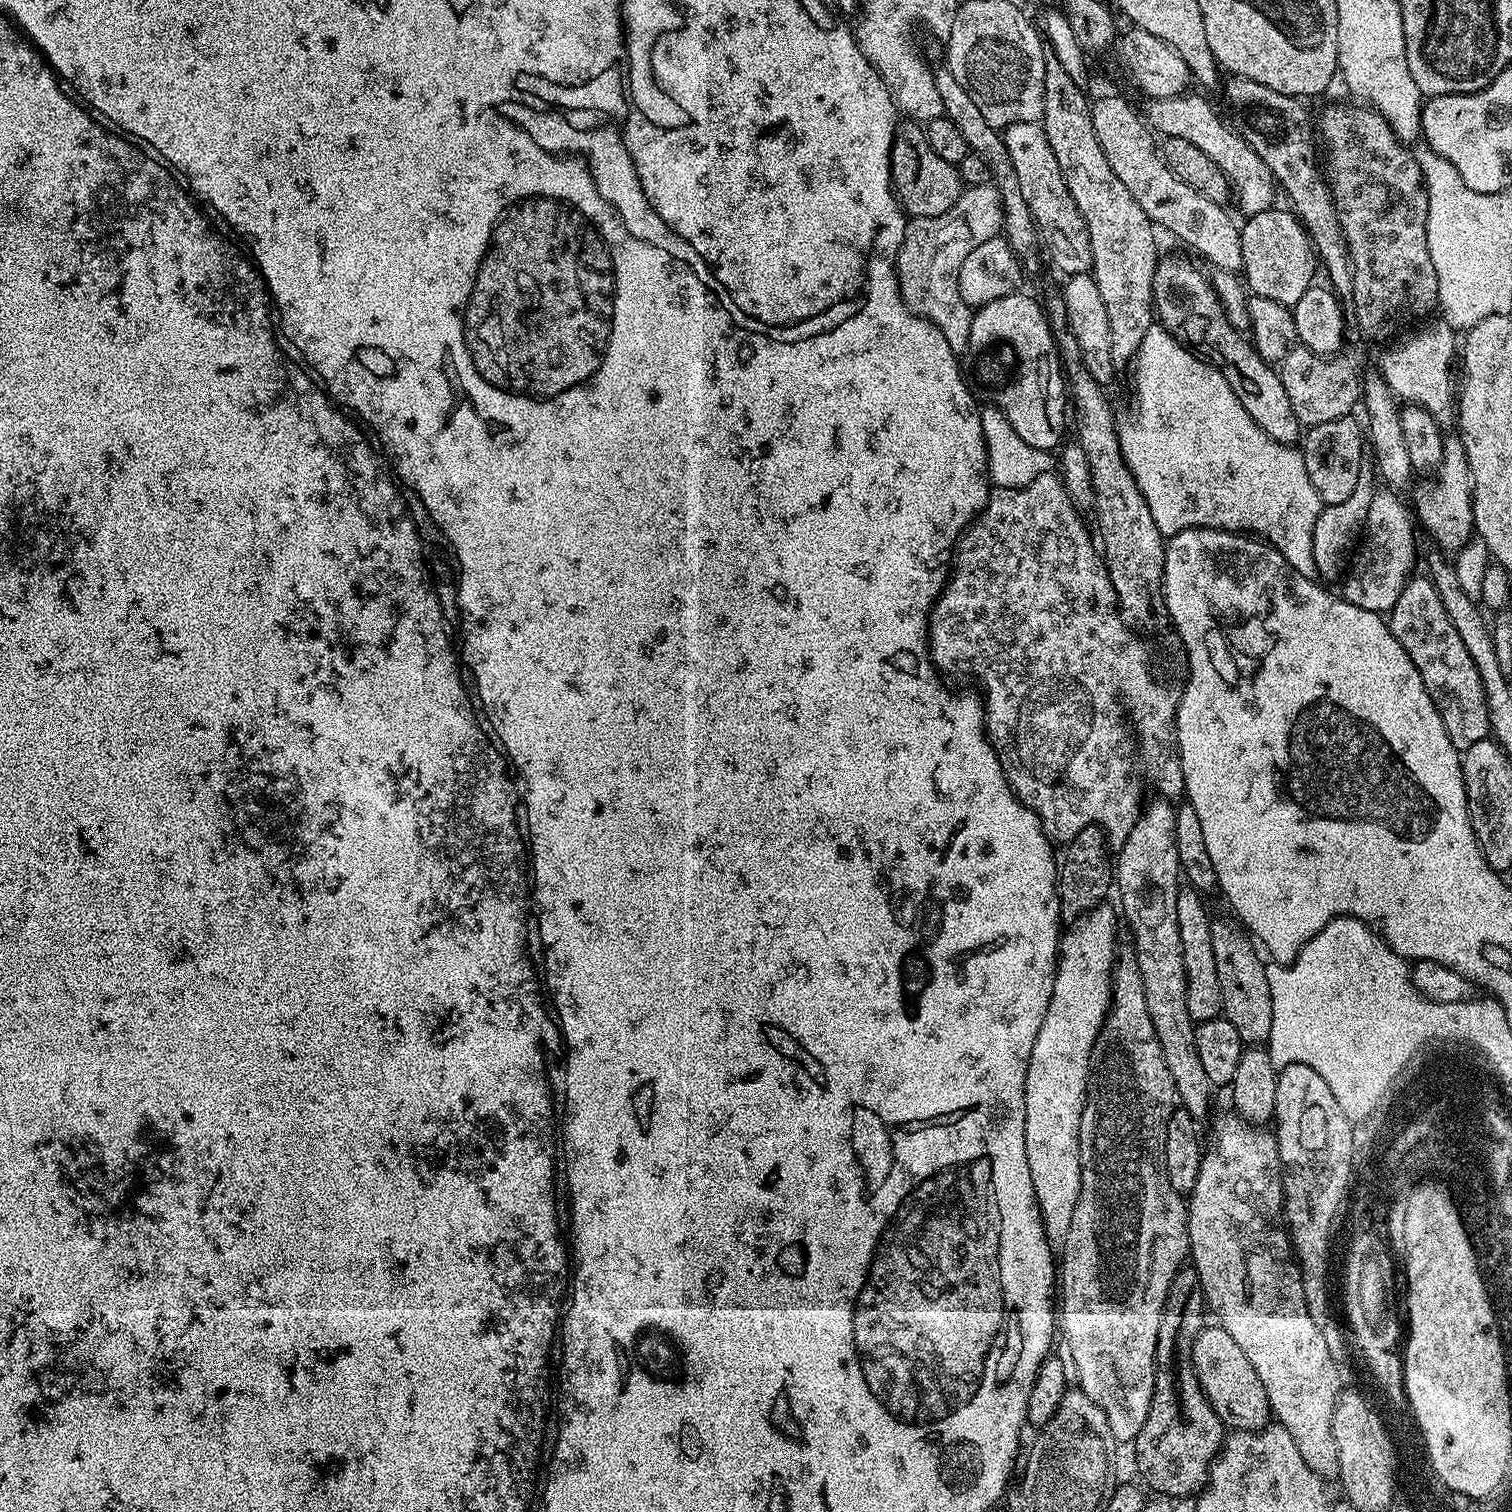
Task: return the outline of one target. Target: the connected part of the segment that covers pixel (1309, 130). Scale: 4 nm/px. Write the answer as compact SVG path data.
M1232 76L1223 81L1222 88L1228 91L1231 127L1247 142L1250 150L1270 166L1273 181L1282 189L1283 195L1284 192L1288 195L1291 209L1312 239L1323 275L1324 272L1328 275L1327 283L1332 291L1341 301L1351 301L1354 266L1332 201L1332 190L1321 165L1320 168L1316 165L1316 152L1312 149L1314 116L1300 105L1303 103L1297 97L1278 94L1278 90L1270 90L1270 86L1262 86L1262 82L1250 82L1250 78Z

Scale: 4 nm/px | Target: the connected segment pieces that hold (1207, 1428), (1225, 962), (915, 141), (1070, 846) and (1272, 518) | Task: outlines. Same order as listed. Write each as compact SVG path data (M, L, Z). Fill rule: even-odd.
M1185 1266L1172 1279L1164 1309L1160 1315L1160 1329L1156 1343L1156 1377L1154 1396L1150 1398L1150 1412L1142 1430L1138 1430L1136 1468L1153 1489L1153 1493L1177 1498L1195 1497L1208 1483L1208 1470L1224 1445L1226 1429L1214 1414L1210 1402L1192 1369L1194 1338L1206 1327L1206 1301L1200 1288L1200 1275L1191 1266Z
M1213 919L1212 941L1214 967L1218 969L1218 986L1222 990L1223 1019L1228 1020L1234 1030L1238 1030L1245 1045L1263 1045L1270 1038L1270 1022L1274 1022L1274 1006L1270 1002L1270 982L1266 978L1265 961L1260 961L1261 953L1257 945L1235 919Z
M904 118L897 123L892 139L892 190L896 193L896 203L909 217L937 216L946 214L966 185L960 178L960 169L955 164L938 158L926 142L924 129L917 121Z
M1094 824L1086 826L1086 830L1067 841L1063 848L1064 856L1062 852L1056 866L1056 893L1061 921L1071 922L1109 899L1108 891L1111 893L1114 888L1114 864L1104 831Z
M1154 322L1150 326L1150 330L1146 330L1146 338L1142 338L1142 346L1138 346L1138 354L1131 372L1132 380L1136 383L1136 409L1133 410L1132 417L1125 424L1123 421L1119 425L1120 449L1134 482L1138 482L1138 490L1142 490L1142 498L1146 498L1146 506L1150 508L1150 515L1154 518L1154 526L1158 526L1158 530L1165 538L1177 536L1182 530L1190 530L1191 528L1220 528L1223 532L1255 534L1257 537L1266 538L1267 543L1277 548L1295 572L1311 577L1316 572L1316 563L1312 553L1314 522L1318 518L1322 505L1318 498L1318 490L1314 490L1314 482L1310 482L1310 474L1306 474L1303 451L1299 447L1279 444L1271 440L1258 426L1258 422L1254 422L1254 418L1250 418L1250 414L1246 414L1242 402L1238 402L1230 382L1226 382L1220 369L1209 364L1207 360L1197 356L1195 352L1185 348L1184 345L1179 344L1164 329L1163 323Z

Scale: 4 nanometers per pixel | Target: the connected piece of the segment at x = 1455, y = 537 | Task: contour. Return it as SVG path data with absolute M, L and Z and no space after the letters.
M1459 438L1444 441L1444 457L1434 479L1437 480L1436 492L1416 504L1416 512L1424 523L1424 528L1437 540L1444 550L1461 549L1474 536L1472 523L1472 475L1468 469L1468 459Z

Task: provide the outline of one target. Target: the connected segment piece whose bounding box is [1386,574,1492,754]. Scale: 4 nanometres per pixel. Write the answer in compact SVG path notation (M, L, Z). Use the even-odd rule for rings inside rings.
M1413 575L1404 585L1402 594L1398 594L1398 602L1394 602L1391 612L1387 613L1388 629L1398 638L1402 650L1410 654L1410 662L1422 674L1422 682L1446 726L1446 734L1450 734L1450 742L1454 742L1456 751L1463 754L1474 742L1489 739L1492 727L1486 706L1486 694L1482 690L1482 678L1474 666L1474 658L1466 650L1462 638L1458 638L1458 630L1454 630L1454 622L1450 622L1450 614L1446 614L1446 606L1442 606L1442 598L1432 585L1427 575Z

